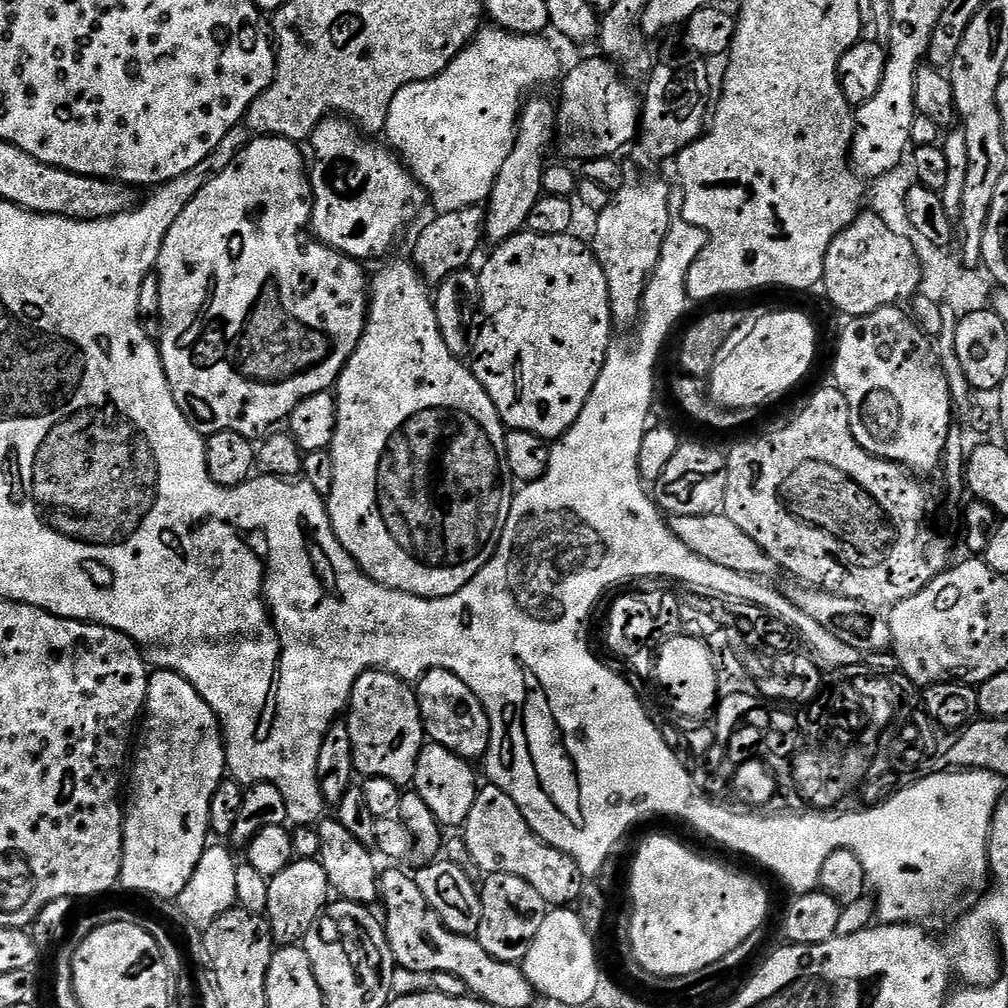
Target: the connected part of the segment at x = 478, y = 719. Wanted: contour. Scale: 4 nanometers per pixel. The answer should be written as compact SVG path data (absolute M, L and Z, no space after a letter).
M435 668L415 681L414 691L425 737L466 761L483 761L490 746L490 722L474 690L470 690L470 686L466 686L466 682L458 678L458 674Z

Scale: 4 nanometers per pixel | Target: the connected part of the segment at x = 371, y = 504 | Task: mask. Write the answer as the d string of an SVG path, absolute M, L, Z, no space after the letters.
M408 258L391 260L387 261L389 264L377 276L371 277L368 320L364 323L364 333L354 354L342 370L340 379L334 385L336 429L330 449L334 462L334 486L326 498L328 517L334 526L334 534L338 542L342 542L342 546L352 555L356 565L371 580L411 596L441 600L458 594L458 590L462 590L466 582L476 577L478 570L482 570L482 566L490 562L502 538L502 530L506 526L506 518L510 514L514 495L514 484L508 475L506 462L506 442L504 441L506 425L501 420L490 394L486 394L486 390L478 382L475 372L465 361L450 354L446 342L442 342L436 306L430 295L429 285L422 279L419 268Z

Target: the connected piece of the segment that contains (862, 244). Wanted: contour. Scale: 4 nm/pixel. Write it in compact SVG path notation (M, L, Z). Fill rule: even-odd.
M873 210L861 211L856 217L856 221L846 230L842 230L830 242L828 253L824 259L824 279L822 289L828 295L828 300L840 312L845 312L845 317L855 318L865 316L879 308L891 308L899 305L900 300L911 301L920 291L920 266L918 254L914 247L901 235L894 234L893 231L882 222L879 214Z

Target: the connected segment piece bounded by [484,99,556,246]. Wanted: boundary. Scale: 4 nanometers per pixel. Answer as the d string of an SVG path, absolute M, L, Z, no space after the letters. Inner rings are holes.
M531 100L521 107L520 118L516 121L516 141L510 150L510 158L506 158L502 170L498 170L498 178L494 178L492 192L486 201L484 234L487 243L492 246L522 231L530 218L530 210L534 210L534 202L542 192L540 183L549 159L548 147L554 144L556 104L548 100Z

